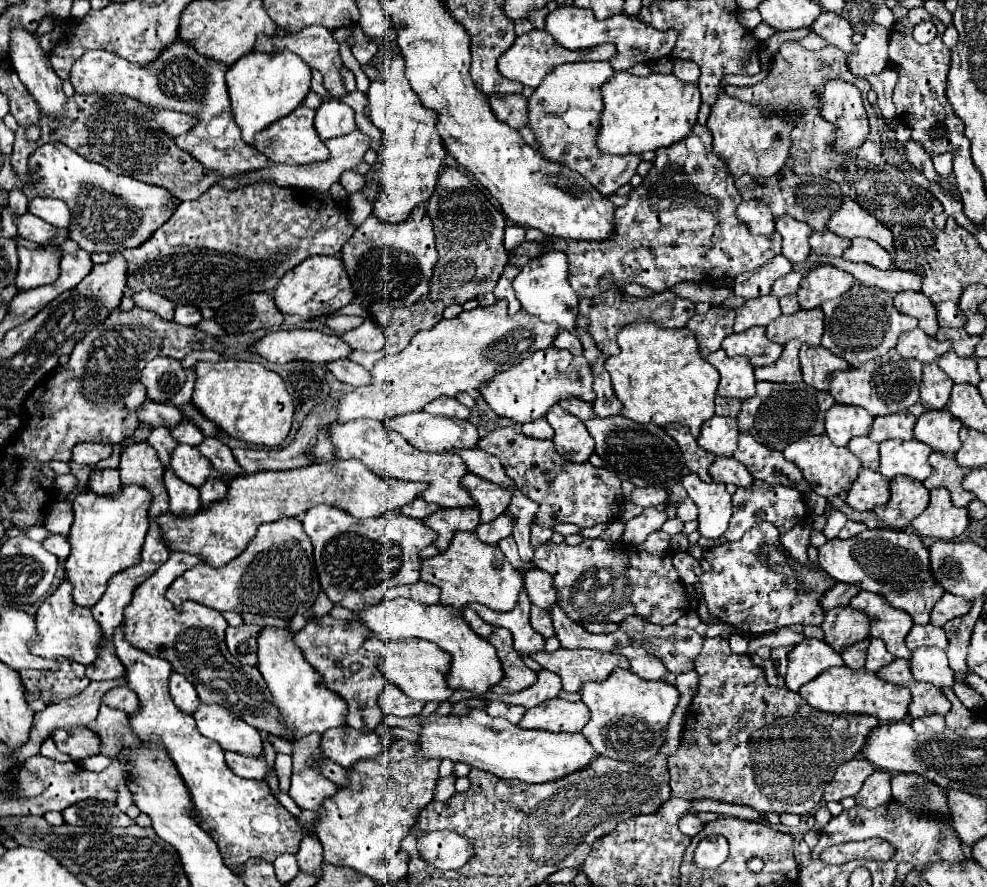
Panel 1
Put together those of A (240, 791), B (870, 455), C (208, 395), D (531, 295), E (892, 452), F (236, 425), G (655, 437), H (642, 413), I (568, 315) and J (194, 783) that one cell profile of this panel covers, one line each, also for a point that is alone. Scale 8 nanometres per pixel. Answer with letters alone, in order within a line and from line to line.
A J
B
C F
D I
E
G
H

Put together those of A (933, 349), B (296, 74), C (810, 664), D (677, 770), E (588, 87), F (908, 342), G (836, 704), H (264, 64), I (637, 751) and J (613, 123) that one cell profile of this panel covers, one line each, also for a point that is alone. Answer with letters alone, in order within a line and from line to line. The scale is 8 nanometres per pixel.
A F
B H
C
D
E
G
I
J

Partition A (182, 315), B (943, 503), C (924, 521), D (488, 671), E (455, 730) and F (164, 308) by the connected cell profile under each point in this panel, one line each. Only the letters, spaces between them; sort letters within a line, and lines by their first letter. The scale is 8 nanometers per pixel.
A
B C
D
E
F

